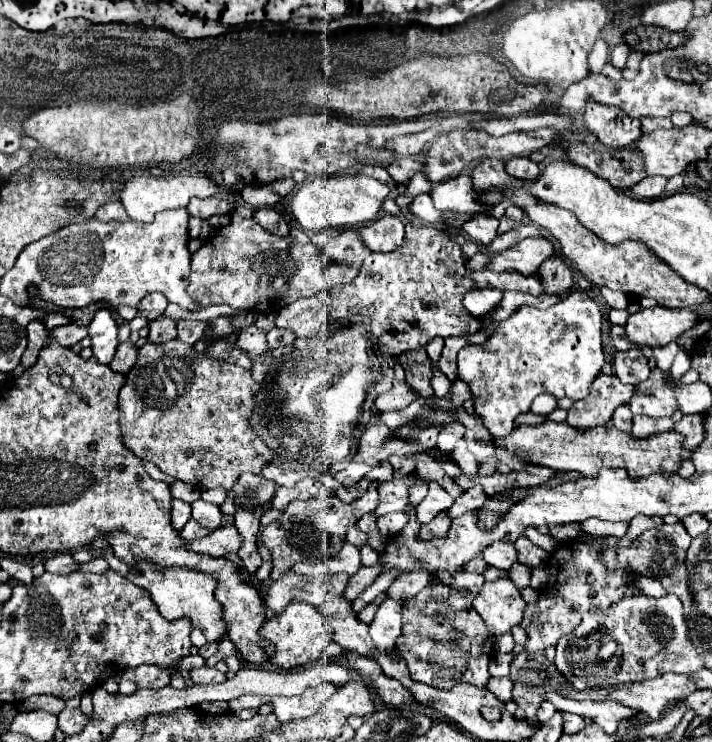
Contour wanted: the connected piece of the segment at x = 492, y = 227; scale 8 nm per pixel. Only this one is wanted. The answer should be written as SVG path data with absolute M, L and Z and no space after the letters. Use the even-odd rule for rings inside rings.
M479 213L473 219L469 219L467 223L463 223L461 229L475 243L479 243L481 247L487 247L497 237L497 225L499 225L499 219L495 219L491 215L485 215L485 213Z

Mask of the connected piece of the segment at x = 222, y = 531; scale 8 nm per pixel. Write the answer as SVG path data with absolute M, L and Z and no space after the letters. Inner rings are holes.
M223 525L199 541L189 541L187 547L197 553L207 553L211 557L223 557L231 551L237 551L241 547L241 539L235 525Z

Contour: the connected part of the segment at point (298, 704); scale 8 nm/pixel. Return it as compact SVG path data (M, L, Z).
M321 683L315 689L307 689L299 697L273 697L273 709L279 721L293 721L313 715L325 701L331 699L331 695L337 691L333 683Z

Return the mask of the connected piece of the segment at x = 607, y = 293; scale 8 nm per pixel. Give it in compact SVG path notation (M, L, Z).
M603 287L601 289L601 295L609 303L609 307L613 307L613 309L627 309L627 305L629 305L627 295L623 295L621 291L611 291L611 289Z

